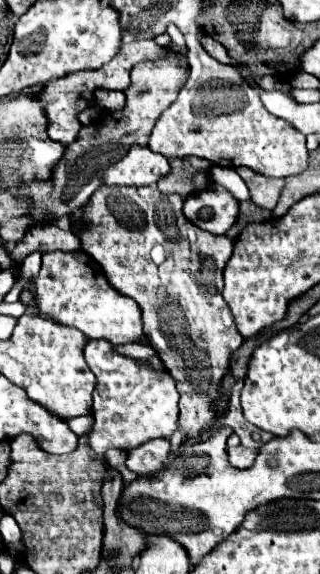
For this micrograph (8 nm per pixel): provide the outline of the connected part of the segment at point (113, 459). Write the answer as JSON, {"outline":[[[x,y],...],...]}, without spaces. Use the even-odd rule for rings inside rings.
{"outline":[[[119,449],[109,450],[105,454],[106,463],[119,471],[121,475],[123,475],[123,483],[127,485],[131,479],[137,479],[137,475],[133,473],[133,471],[129,471],[129,469],[125,465],[125,460],[127,458],[127,452]]]}

